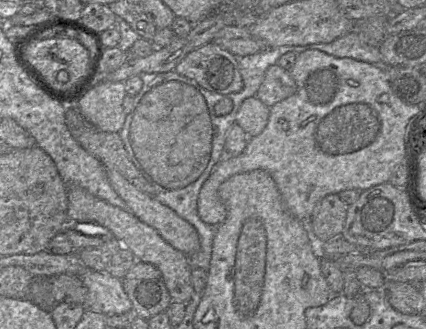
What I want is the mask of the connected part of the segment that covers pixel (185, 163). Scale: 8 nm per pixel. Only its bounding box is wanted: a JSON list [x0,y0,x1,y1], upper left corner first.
[119,31,382,270]

